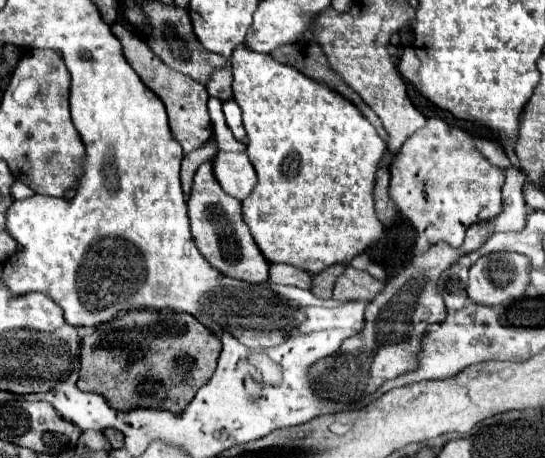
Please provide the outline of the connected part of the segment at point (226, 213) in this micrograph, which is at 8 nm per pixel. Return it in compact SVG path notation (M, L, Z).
M206 161L198 167L194 175L192 193L188 199L188 217L192 225L192 237L196 241L196 247L206 257L210 265L214 265L224 275L248 281L248 283L266 283L268 281L268 267L270 263L258 249L256 241L252 239L252 233L242 217L242 203L220 187L220 183L214 177L212 161Z

